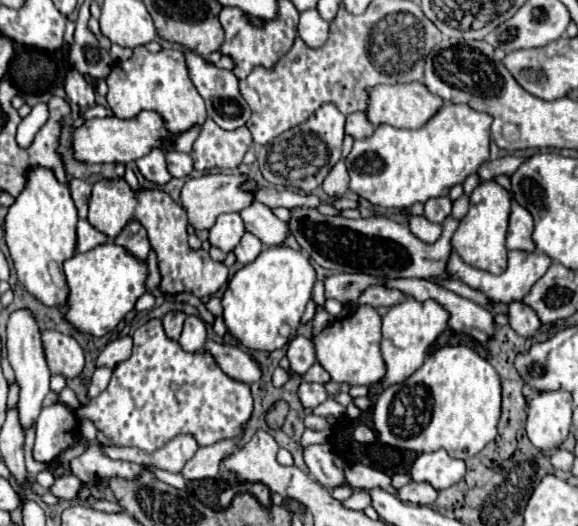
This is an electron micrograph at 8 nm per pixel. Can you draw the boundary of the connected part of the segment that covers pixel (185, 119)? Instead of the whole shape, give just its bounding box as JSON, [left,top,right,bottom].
[108,46,206,132]

